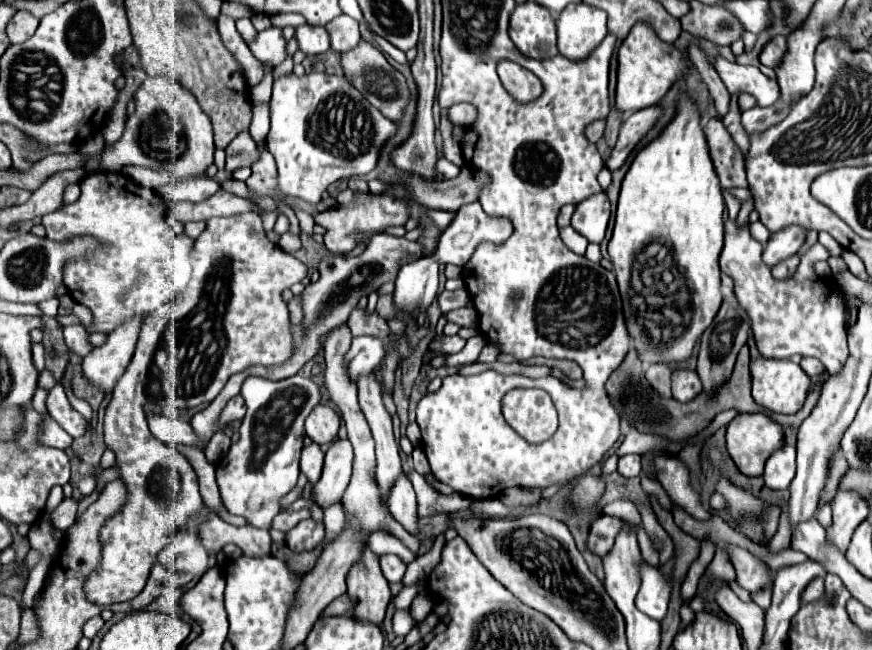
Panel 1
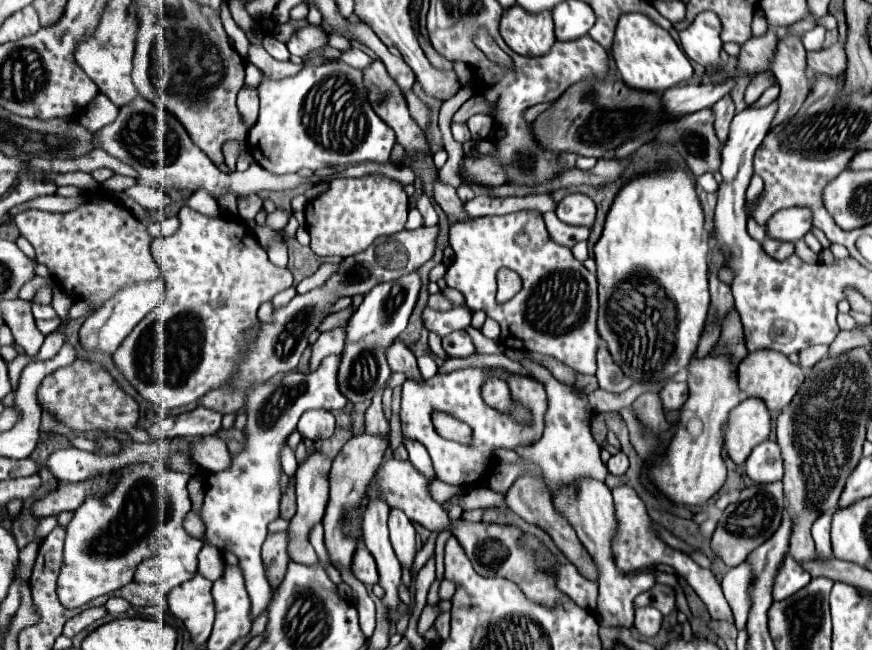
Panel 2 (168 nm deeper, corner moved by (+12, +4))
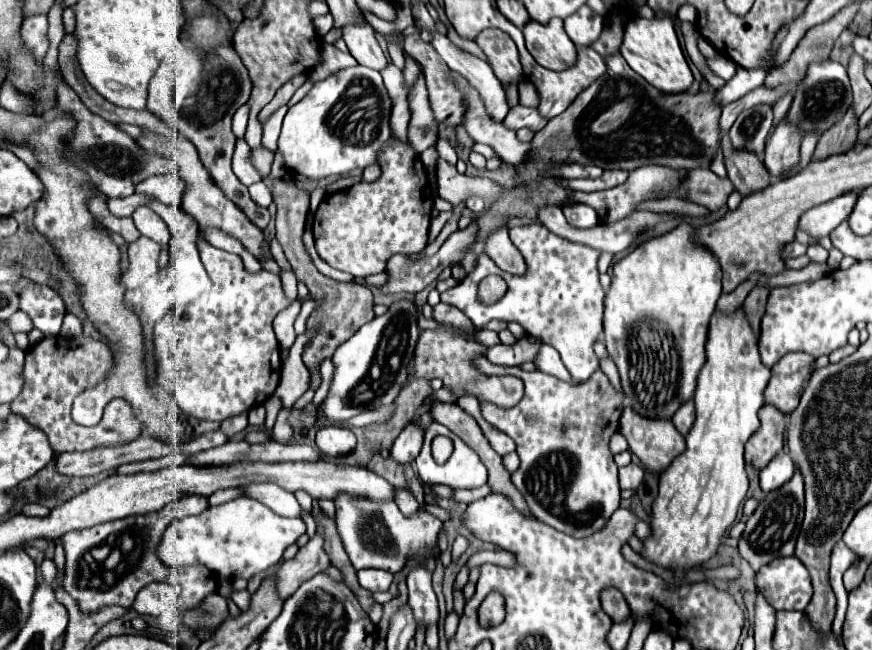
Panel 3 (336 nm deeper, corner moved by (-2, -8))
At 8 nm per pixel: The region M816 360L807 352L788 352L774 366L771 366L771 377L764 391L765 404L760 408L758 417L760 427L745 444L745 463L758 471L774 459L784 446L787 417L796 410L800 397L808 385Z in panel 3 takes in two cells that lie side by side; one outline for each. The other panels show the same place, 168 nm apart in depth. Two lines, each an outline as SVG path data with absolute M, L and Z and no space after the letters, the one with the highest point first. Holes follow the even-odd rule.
M807 352L784 354L771 366L771 377L764 391L765 403L788 417L800 403L815 362L814 356Z
M766 403L760 408L758 417L760 427L745 444L745 463L760 471L784 446L787 417L778 408Z

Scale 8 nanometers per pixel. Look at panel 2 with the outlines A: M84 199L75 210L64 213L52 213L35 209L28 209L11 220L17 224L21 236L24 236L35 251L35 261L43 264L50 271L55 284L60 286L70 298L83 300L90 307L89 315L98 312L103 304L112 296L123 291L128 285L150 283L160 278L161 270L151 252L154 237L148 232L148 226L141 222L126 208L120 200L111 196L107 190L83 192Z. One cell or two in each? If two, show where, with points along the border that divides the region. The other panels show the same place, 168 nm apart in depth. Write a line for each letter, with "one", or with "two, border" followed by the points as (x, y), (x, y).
A: one

